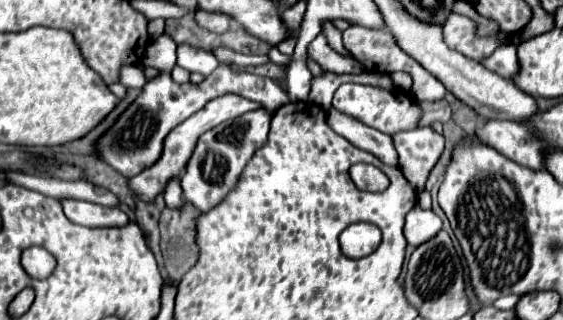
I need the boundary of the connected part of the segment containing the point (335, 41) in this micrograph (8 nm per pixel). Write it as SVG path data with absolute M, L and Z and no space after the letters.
M323 21L323 25L321 25L321 33L327 37L329 47L333 47L337 53L351 55L347 49L343 47L343 43L341 43L341 31L333 25L333 21Z

